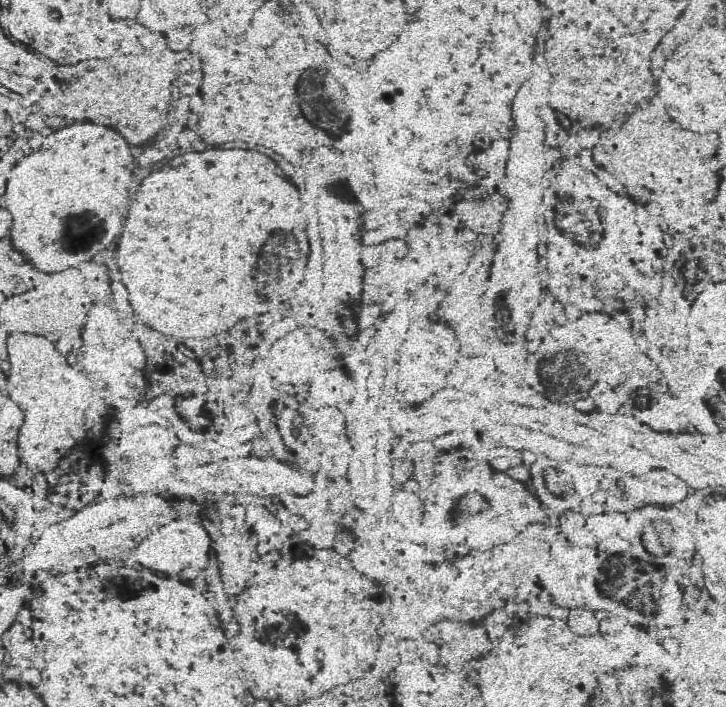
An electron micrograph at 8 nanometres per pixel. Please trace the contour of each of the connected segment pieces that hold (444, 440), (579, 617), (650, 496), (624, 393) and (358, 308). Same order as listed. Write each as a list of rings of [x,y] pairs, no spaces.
[[[449,433],[449,435],[443,435],[443,437],[435,439],[435,449],[439,453],[445,453],[445,451],[451,451],[453,447],[457,447],[461,443],[463,443],[463,439],[457,433]]]
[[[571,609],[569,617],[567,617],[567,625],[579,637],[587,637],[587,635],[597,635],[599,633],[597,619],[593,617],[593,613],[589,613],[585,609]]]
[[[651,469],[641,477],[641,481],[645,483],[645,491],[647,491],[645,505],[669,507],[683,501],[689,495],[687,483],[665,469]]]
[[[619,385],[615,389],[609,389],[605,393],[599,393],[593,401],[595,401],[595,409],[599,411],[609,411],[609,413],[615,413],[631,395],[631,389],[625,387],[625,385]]]
[[[353,305],[353,319],[359,323],[359,329],[371,327],[381,319],[379,305]]]

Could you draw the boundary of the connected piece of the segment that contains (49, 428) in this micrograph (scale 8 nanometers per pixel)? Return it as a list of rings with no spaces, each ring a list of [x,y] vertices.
[[[17,333],[7,339],[7,351],[9,351],[9,397],[23,409],[25,413],[25,423],[19,429],[19,457],[21,461],[31,469],[31,471],[51,471],[57,467],[59,459],[71,451],[71,447],[83,439],[83,435],[89,429],[91,421],[91,405],[89,405],[89,379],[71,367],[65,357],[49,343],[49,339],[41,335],[31,335],[31,333]]]

